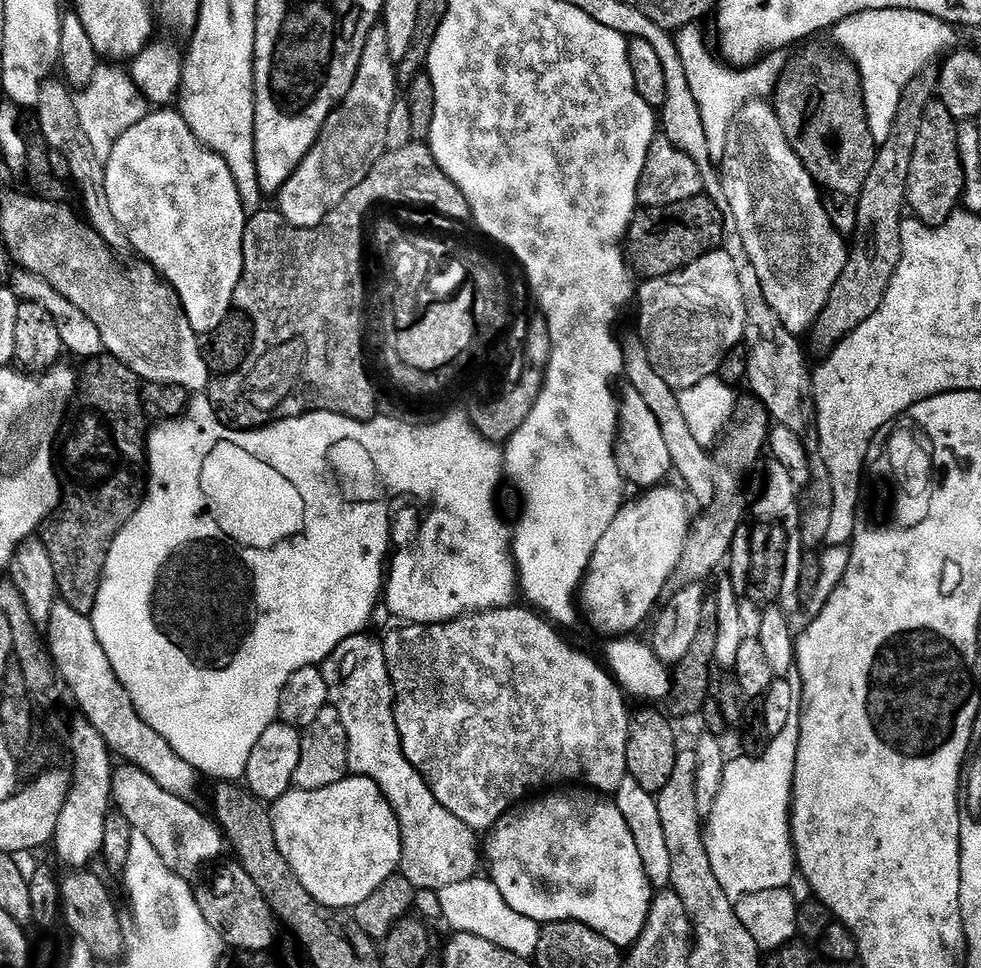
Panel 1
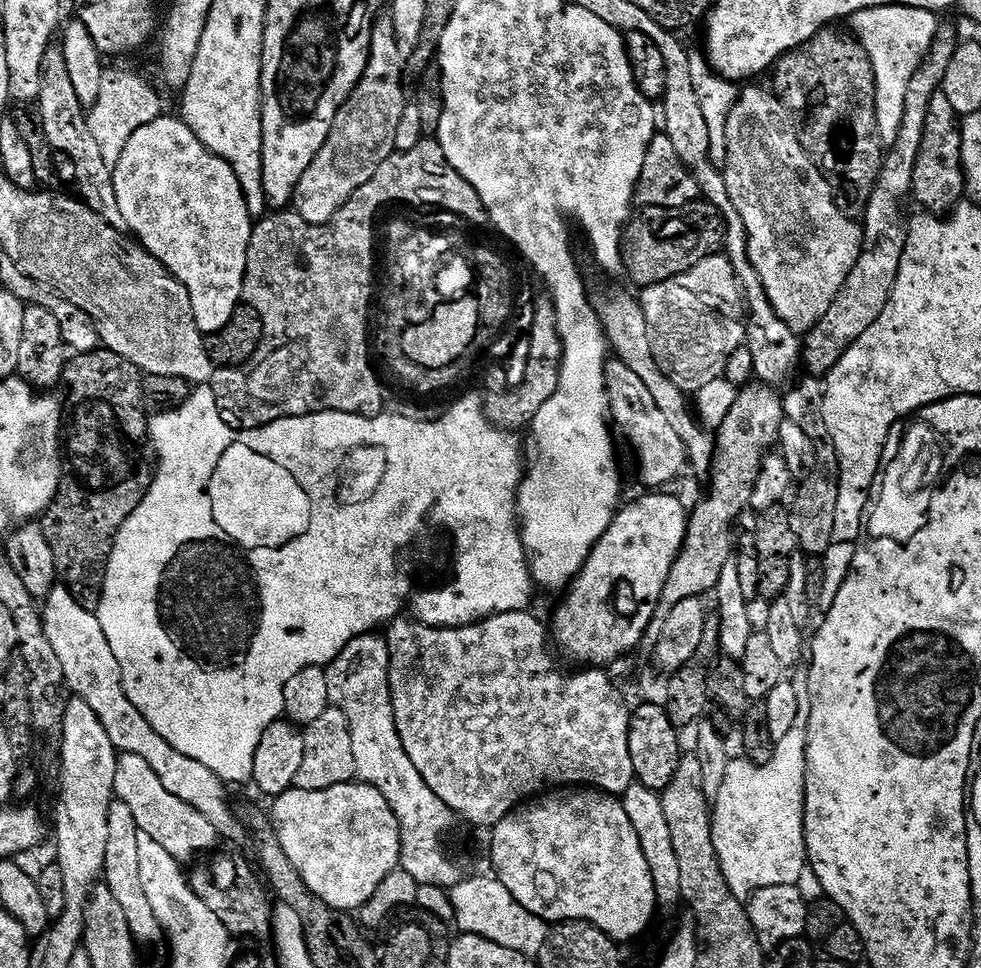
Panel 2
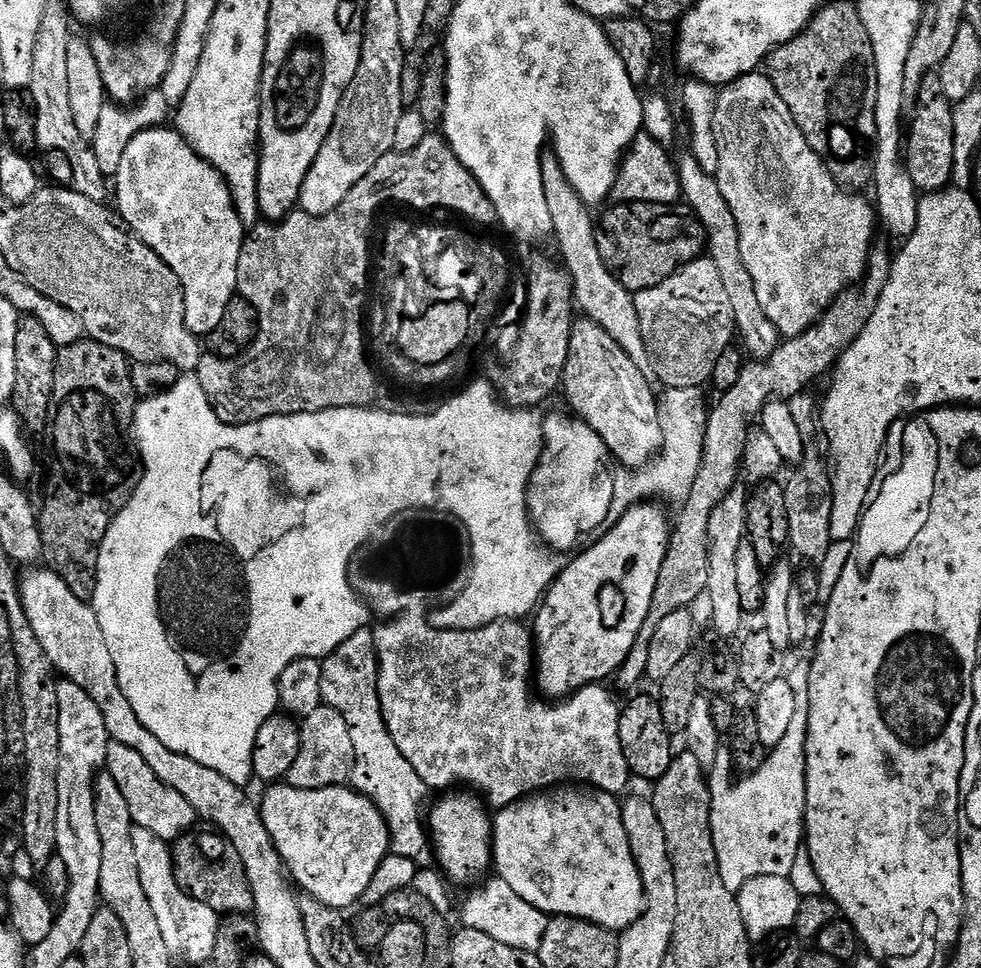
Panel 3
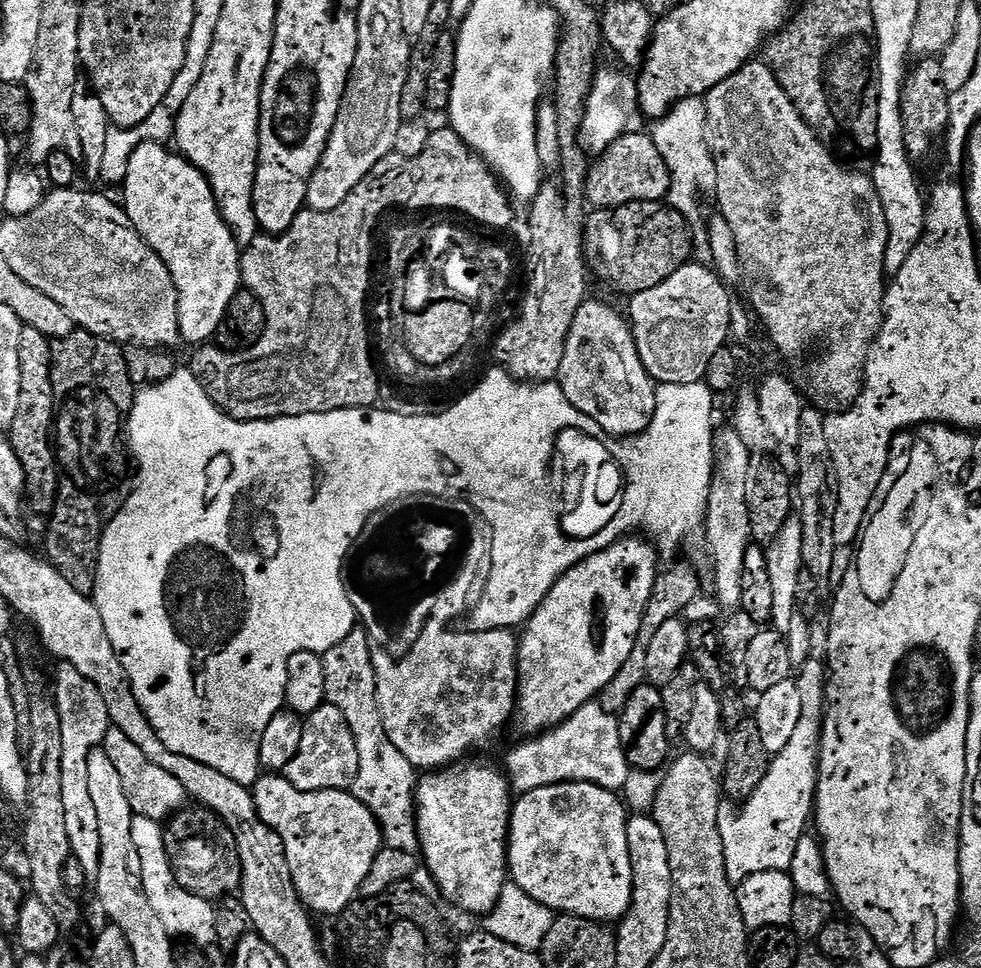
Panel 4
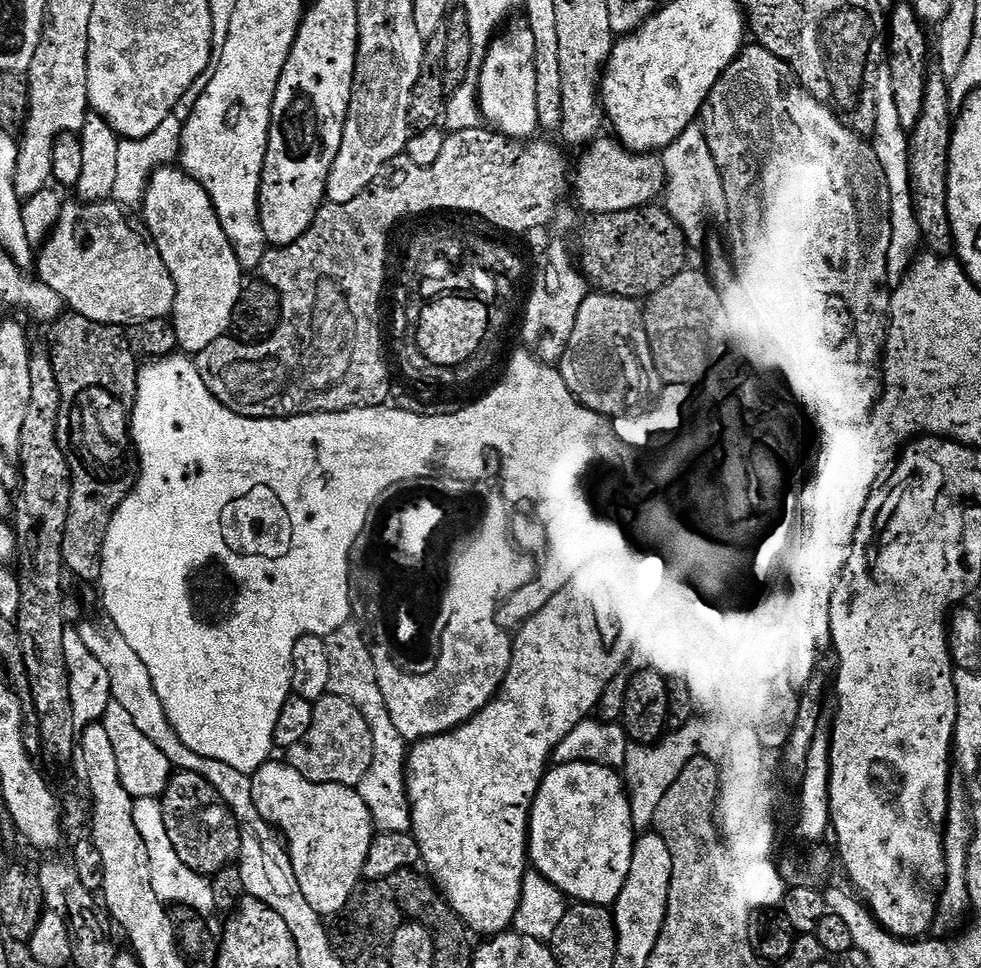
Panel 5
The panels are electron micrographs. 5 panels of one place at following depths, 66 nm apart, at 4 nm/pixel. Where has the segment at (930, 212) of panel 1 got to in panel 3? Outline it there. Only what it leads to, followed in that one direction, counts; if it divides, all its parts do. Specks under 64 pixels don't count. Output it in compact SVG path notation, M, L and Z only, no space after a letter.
M939 74L927 76L922 84L922 90L918 92L918 98L914 105L916 117L912 120L912 126L906 130L906 170L914 182L914 186L921 193L931 194L942 192L952 184L952 171L954 170L954 102L946 98L942 90L942 78Z

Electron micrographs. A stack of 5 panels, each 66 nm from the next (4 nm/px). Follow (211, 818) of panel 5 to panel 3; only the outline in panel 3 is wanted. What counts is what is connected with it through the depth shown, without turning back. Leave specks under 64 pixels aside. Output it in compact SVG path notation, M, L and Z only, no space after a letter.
M189 831L171 845L174 878L183 892L210 906L217 914L248 914L254 909L254 894L238 850L219 831Z

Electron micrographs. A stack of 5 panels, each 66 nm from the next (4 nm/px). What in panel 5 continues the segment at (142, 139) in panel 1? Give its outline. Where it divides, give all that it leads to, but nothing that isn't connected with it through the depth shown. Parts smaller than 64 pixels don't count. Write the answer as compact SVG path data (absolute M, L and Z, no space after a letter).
M161 166L152 173L142 197L142 206L143 204L144 224L149 232L147 235L154 245L160 263L164 264L176 287L170 317L172 335L175 336L181 353L195 354L206 350L210 342L219 340L225 335L226 329L232 322L232 311L242 287L242 279L240 280L242 269L236 261L236 254L218 222L210 198L204 189L179 167Z

